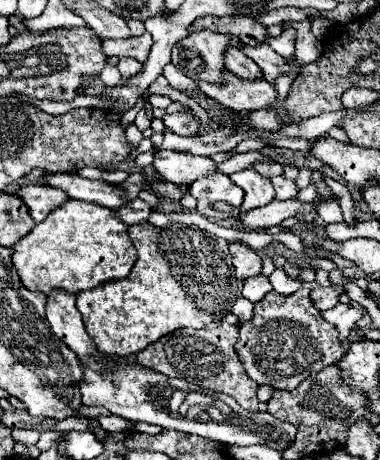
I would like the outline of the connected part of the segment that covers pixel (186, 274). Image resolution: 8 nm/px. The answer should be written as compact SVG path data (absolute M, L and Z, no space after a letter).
M138 223L128 227L130 239L136 241L138 261L134 263L128 277L120 281L102 283L90 291L82 291L76 297L76 307L82 313L86 333L96 343L98 351L112 355L136 355L150 343L158 341L162 335L168 335L182 327L206 327L212 321L224 319L238 293L238 279L232 267L232 255L228 251L228 241L210 235L194 225L170 223L166 227L154 227L150 223Z

